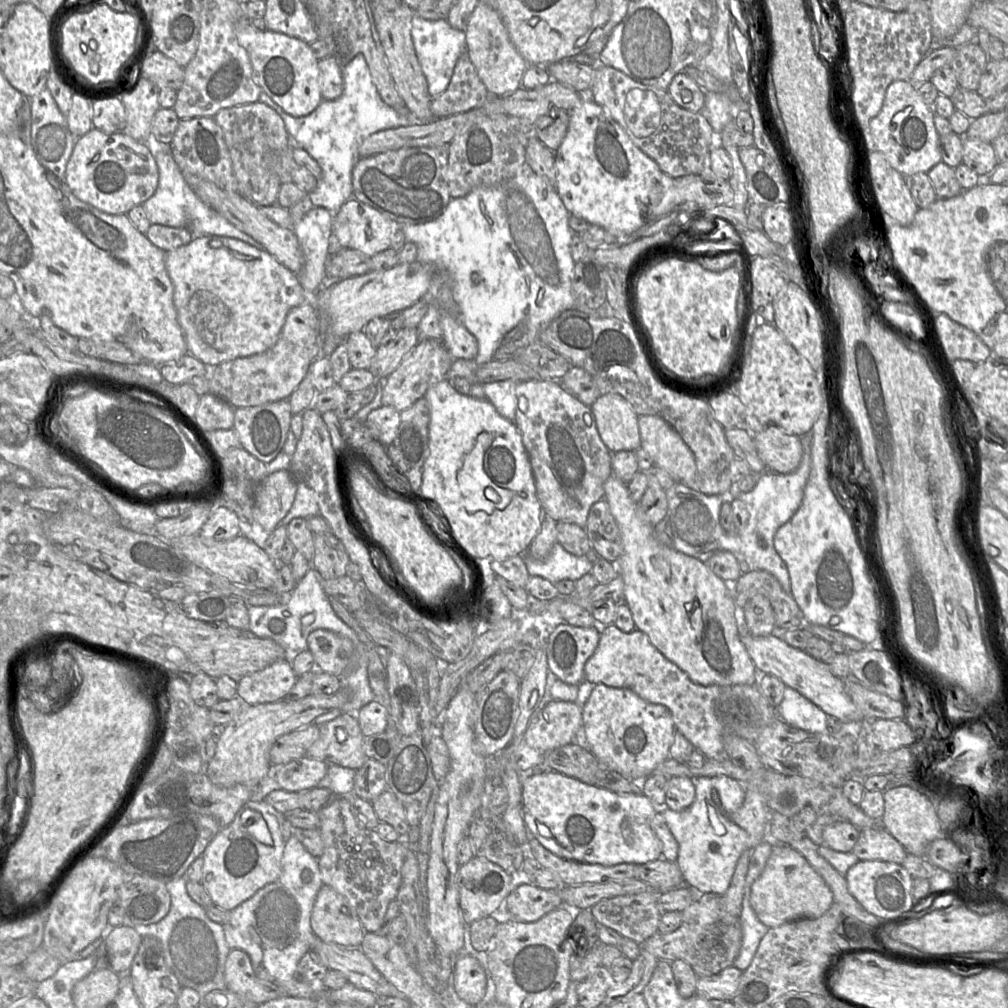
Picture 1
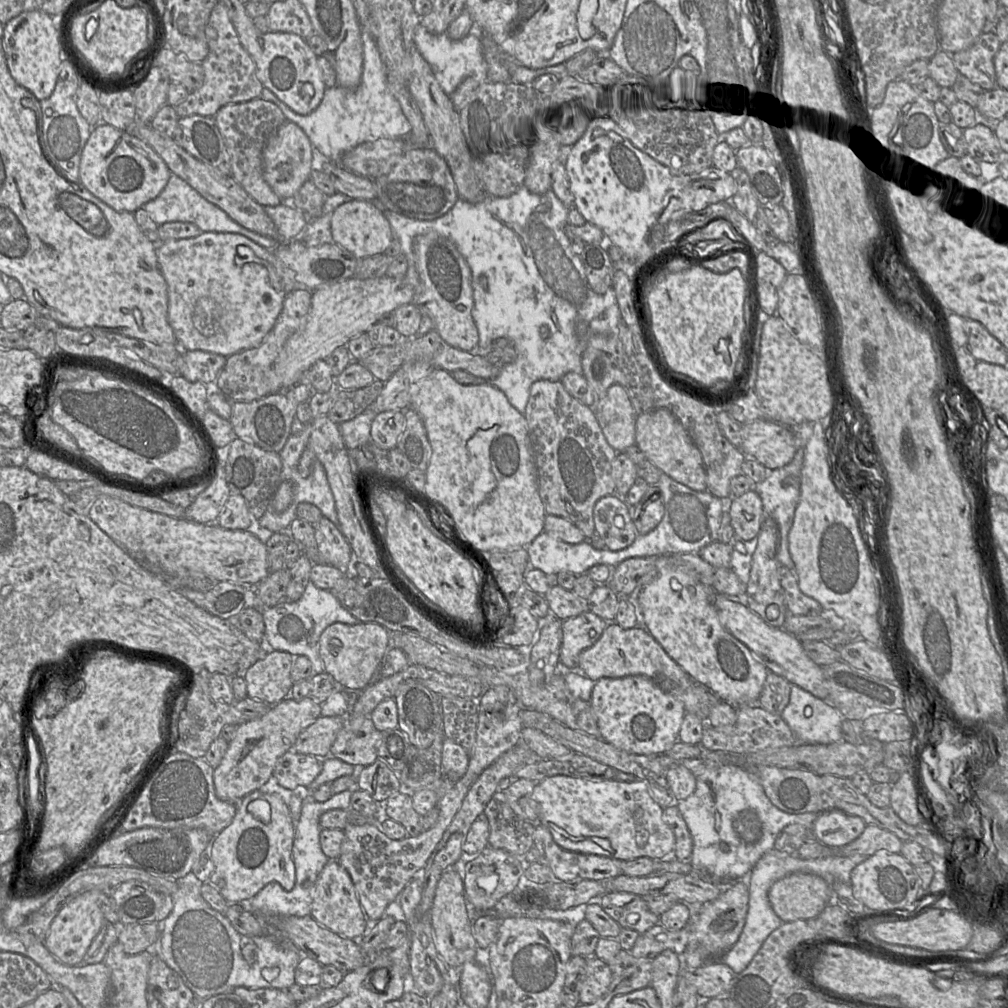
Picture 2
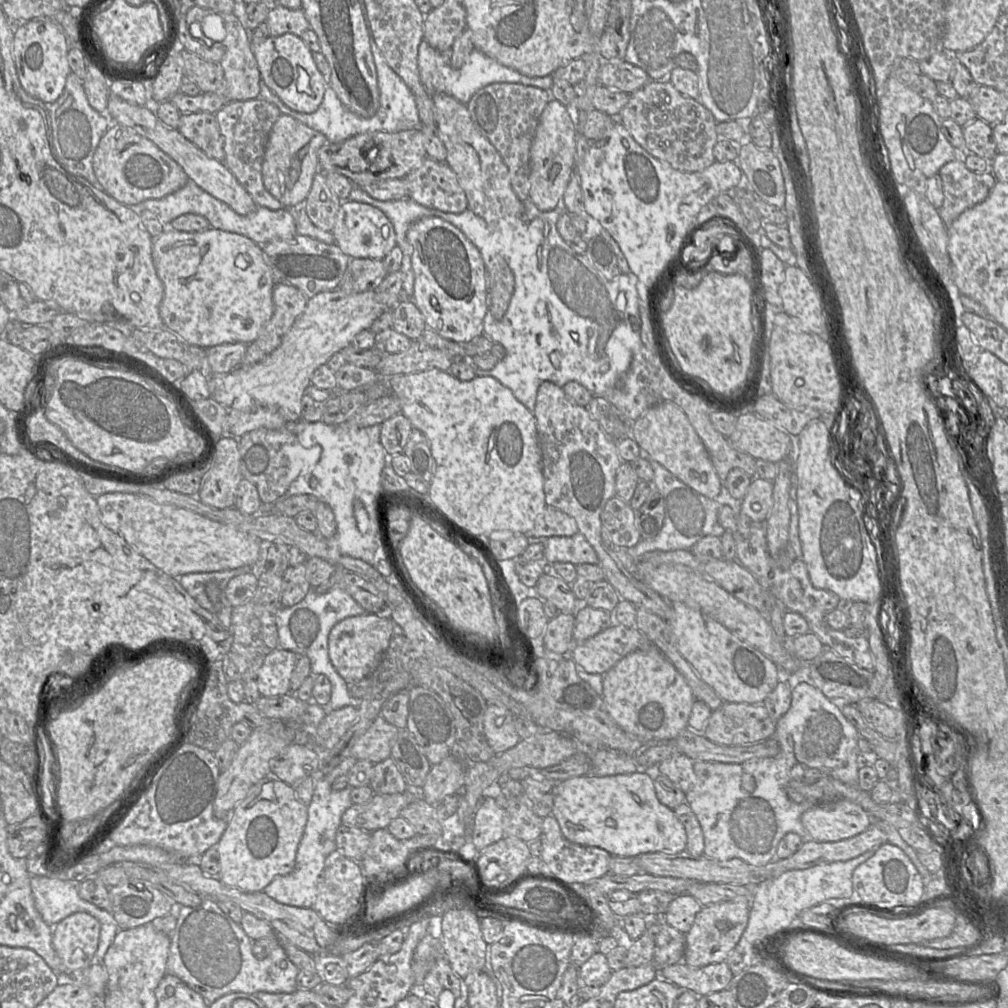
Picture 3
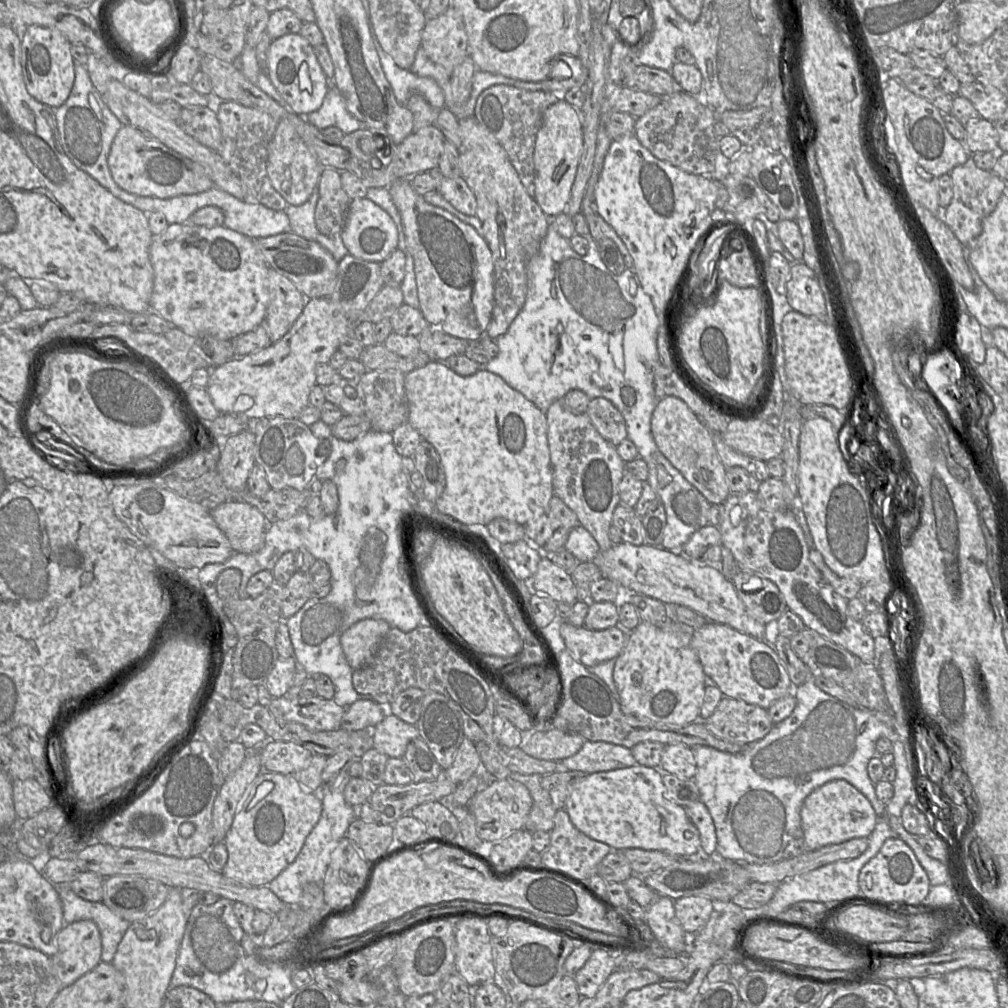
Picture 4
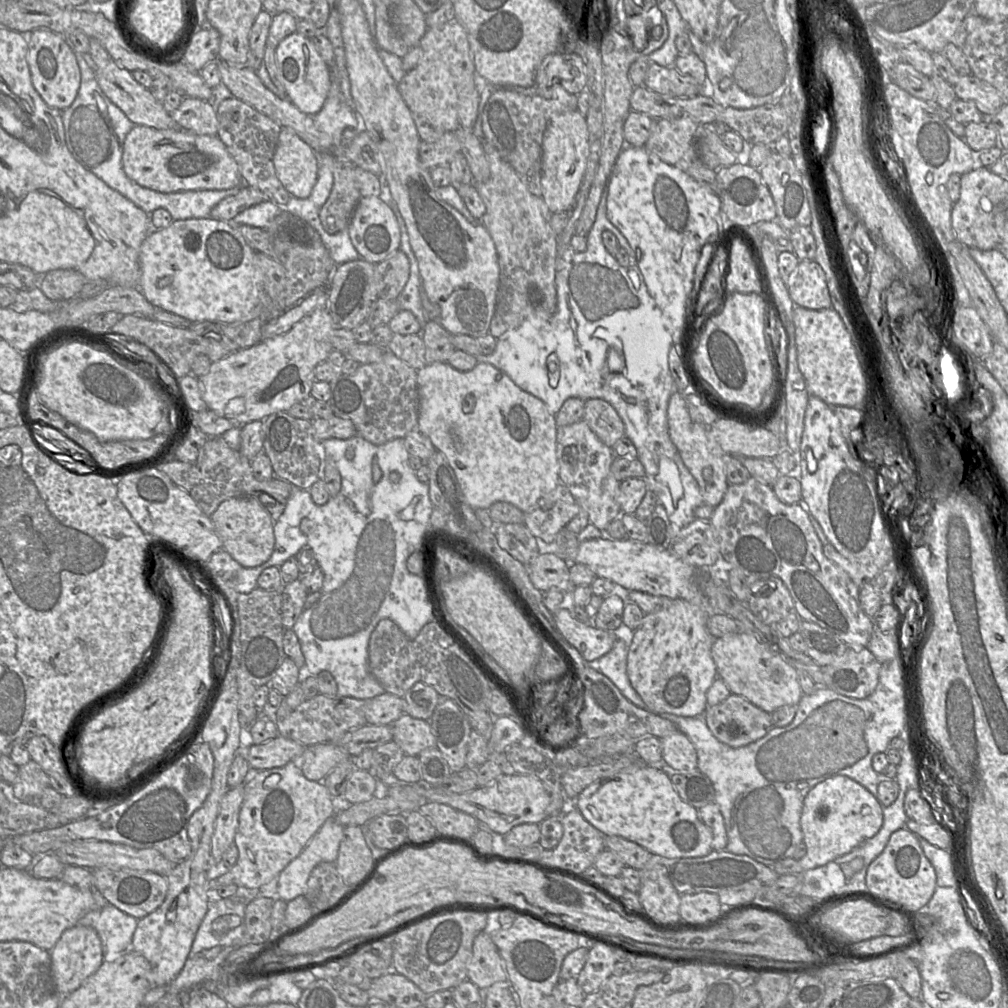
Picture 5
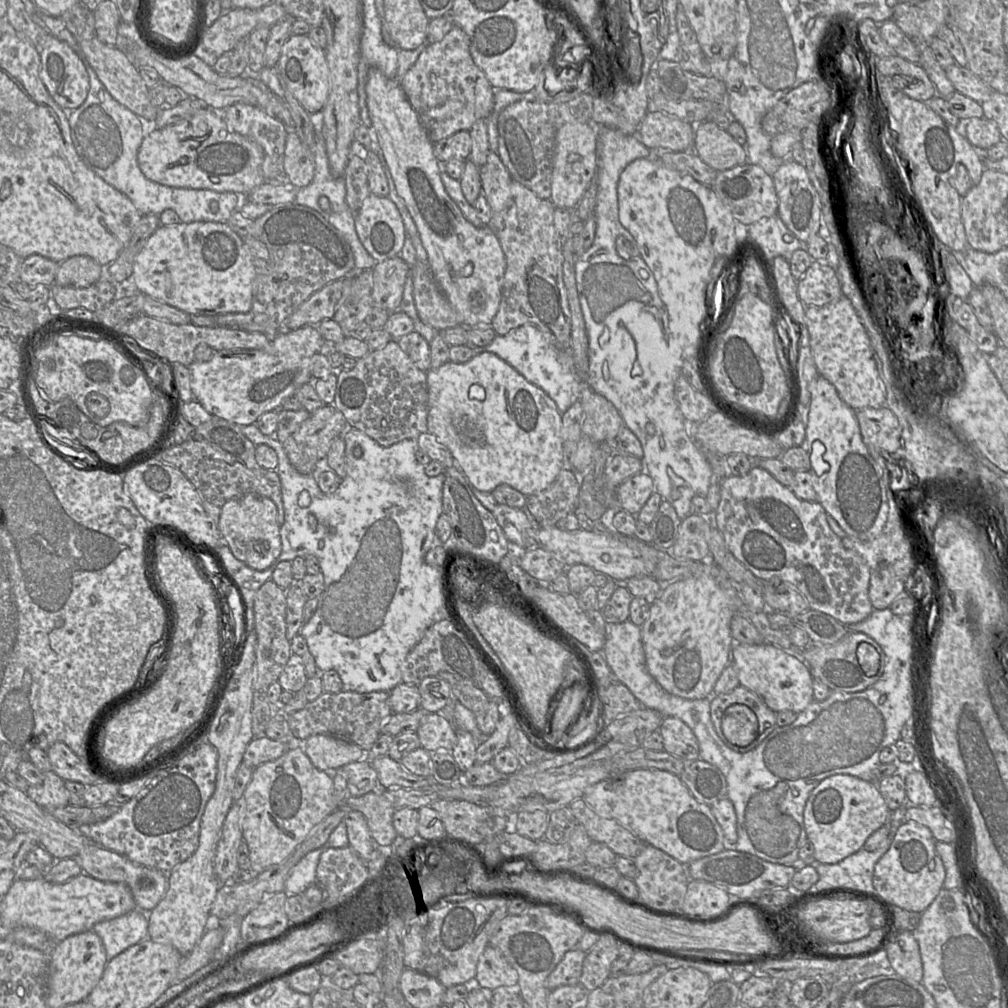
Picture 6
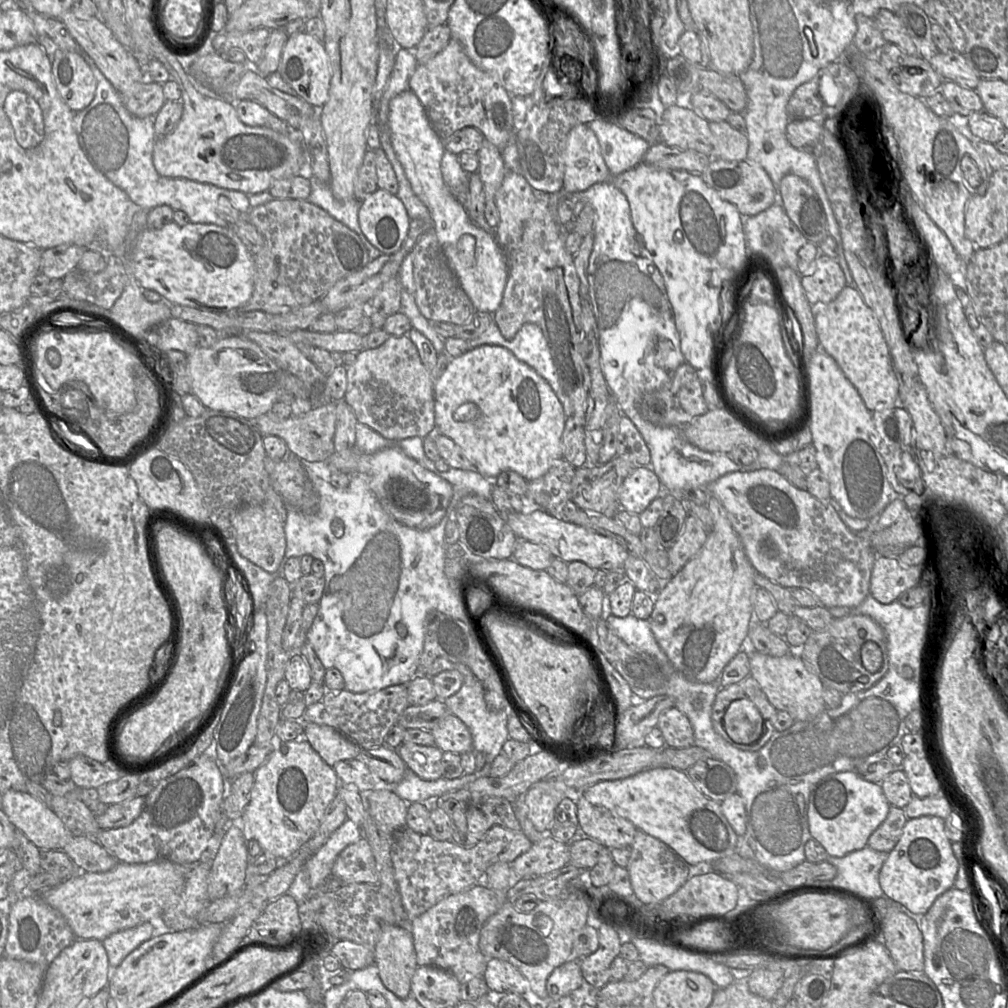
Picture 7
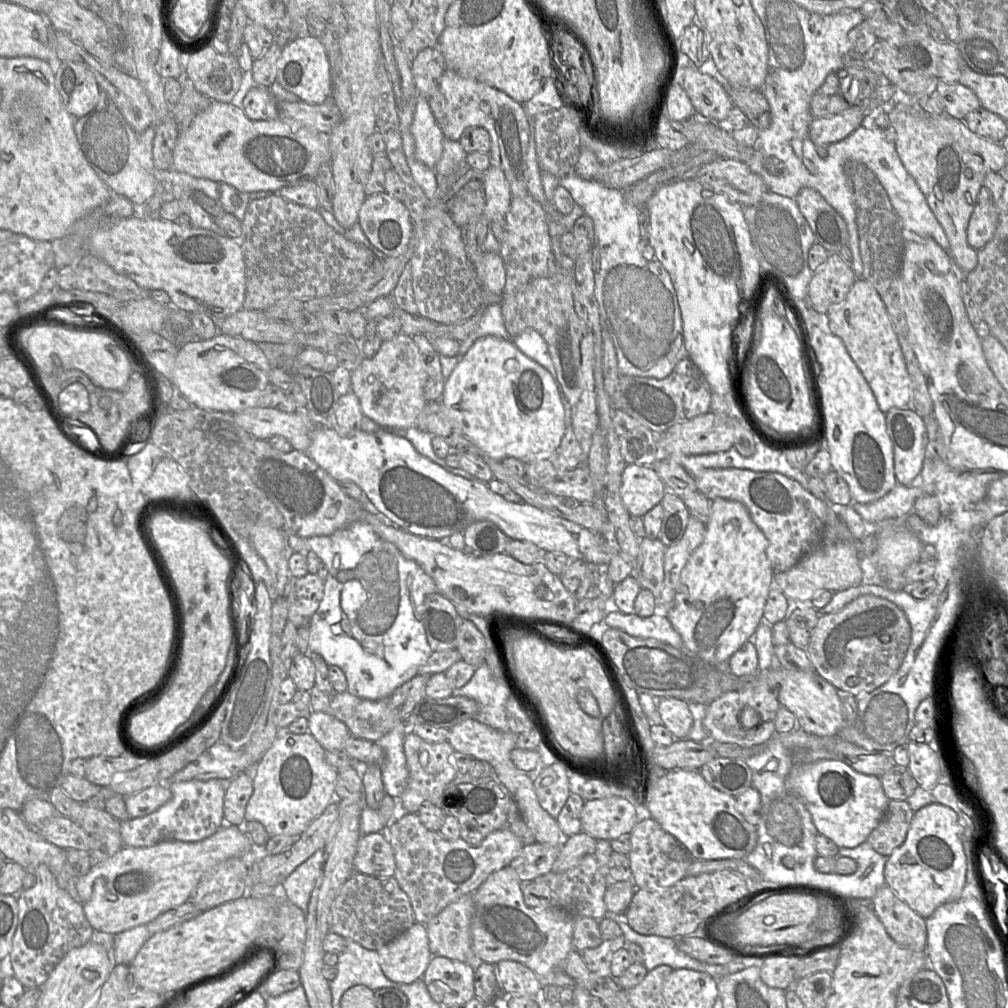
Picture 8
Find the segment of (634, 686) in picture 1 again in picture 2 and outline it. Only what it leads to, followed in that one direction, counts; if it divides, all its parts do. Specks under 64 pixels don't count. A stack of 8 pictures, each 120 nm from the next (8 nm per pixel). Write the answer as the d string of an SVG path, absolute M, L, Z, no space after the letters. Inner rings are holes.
M618 624L607 626L595 644L580 653L578 666L595 682L604 677L645 676L681 701L685 712L698 716L705 725L711 708L721 700L706 686L693 680L644 628L623 629Z

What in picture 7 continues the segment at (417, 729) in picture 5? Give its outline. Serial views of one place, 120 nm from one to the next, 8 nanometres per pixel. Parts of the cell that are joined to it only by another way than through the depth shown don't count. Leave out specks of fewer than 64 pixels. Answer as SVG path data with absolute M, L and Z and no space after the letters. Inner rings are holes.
M449 713L432 730L435 746L442 752L463 754L474 751L467 726L455 715Z

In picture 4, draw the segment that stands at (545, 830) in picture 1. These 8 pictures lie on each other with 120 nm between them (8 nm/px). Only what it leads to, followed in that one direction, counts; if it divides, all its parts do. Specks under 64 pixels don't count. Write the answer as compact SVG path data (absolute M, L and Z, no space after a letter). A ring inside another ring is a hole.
M635 765L588 774L573 785L566 799L564 810L579 831L596 841L609 845L613 850L640 848L662 851L675 857L702 856L697 828L686 815L684 807L666 797L662 774L652 767Z

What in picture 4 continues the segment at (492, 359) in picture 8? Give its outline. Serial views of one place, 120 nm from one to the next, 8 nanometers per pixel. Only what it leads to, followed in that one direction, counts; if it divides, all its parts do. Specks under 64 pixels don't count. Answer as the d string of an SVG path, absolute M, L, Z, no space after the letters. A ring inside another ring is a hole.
M434 360L406 373L404 388L407 421L435 447L444 468L445 489L435 502L439 512L466 525L485 526L496 518L525 526L545 512L554 495L552 467L546 416L534 403L496 374L479 369L471 376L460 376L446 362Z

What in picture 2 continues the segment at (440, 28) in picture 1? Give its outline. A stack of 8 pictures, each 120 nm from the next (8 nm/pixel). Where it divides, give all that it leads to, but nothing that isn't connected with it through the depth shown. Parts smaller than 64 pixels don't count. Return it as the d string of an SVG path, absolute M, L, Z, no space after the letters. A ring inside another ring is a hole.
M419 25L414 33L414 44L431 67L439 86L448 96L451 95L459 84L467 77L473 77L478 82L487 80L487 64L483 57L479 33L475 28L473 33L461 40L451 40L447 33L432 34L424 26Z

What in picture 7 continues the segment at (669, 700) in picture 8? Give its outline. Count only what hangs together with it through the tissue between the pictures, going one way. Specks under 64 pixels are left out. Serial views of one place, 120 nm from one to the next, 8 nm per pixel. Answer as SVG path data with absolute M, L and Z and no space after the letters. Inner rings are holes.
M676 707L663 711L657 727L661 730L666 747L681 749L694 744L694 730L688 717Z

